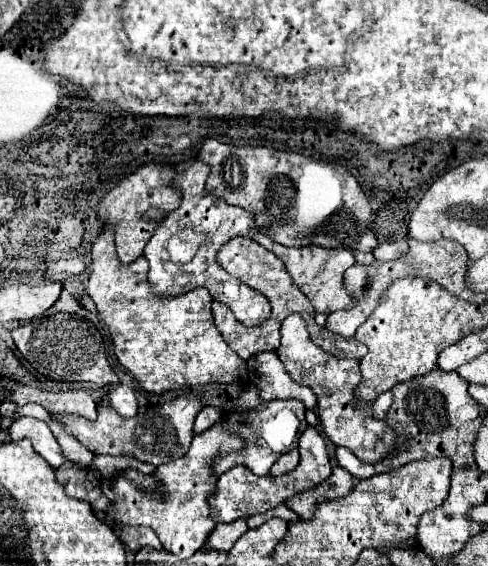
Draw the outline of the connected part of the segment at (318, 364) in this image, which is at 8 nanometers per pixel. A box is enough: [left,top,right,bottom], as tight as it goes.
[277,313,397,463]

